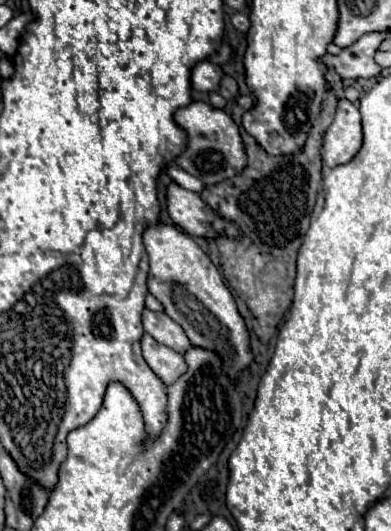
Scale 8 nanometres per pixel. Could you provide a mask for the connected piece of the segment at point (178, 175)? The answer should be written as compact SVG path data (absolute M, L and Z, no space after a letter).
M167 167L165 169L165 173L175 181L175 183L179 183L181 187L185 187L185 189L189 189L189 191L195 191L195 193L201 193L203 189L205 189L205 183L203 181L199 181L199 179L195 179L193 175L189 175L187 171L183 171L181 167Z

